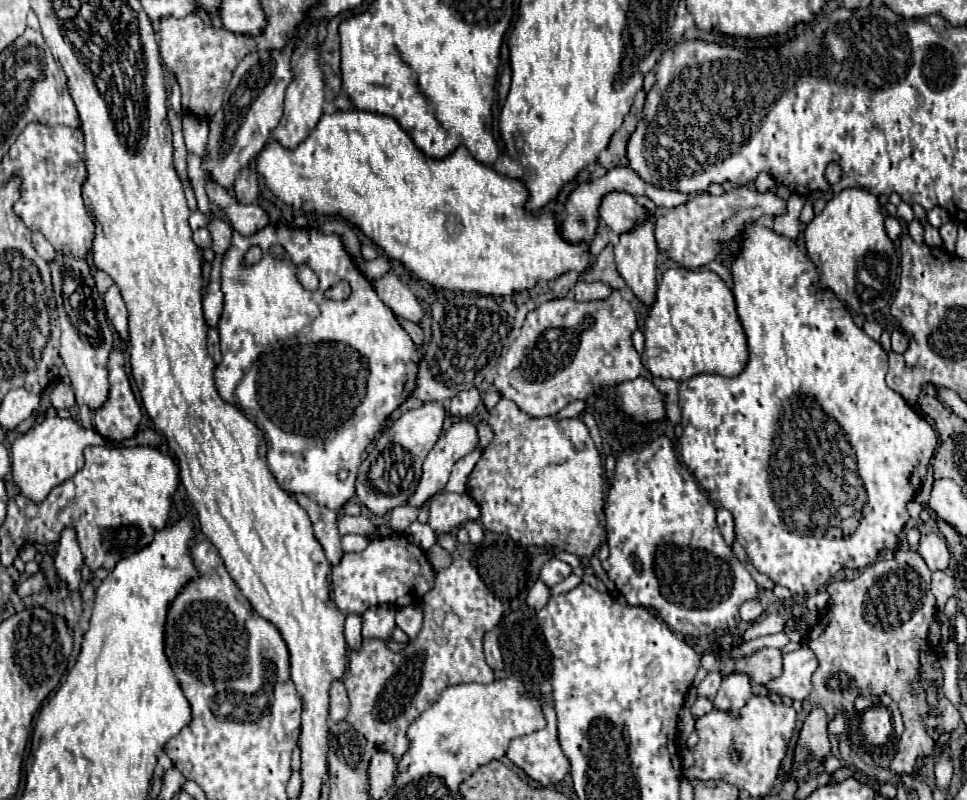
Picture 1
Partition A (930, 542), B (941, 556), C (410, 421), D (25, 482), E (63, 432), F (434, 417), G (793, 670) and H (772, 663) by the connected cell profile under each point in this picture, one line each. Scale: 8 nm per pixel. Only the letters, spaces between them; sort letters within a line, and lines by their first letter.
A B
C F
D E
G
H

